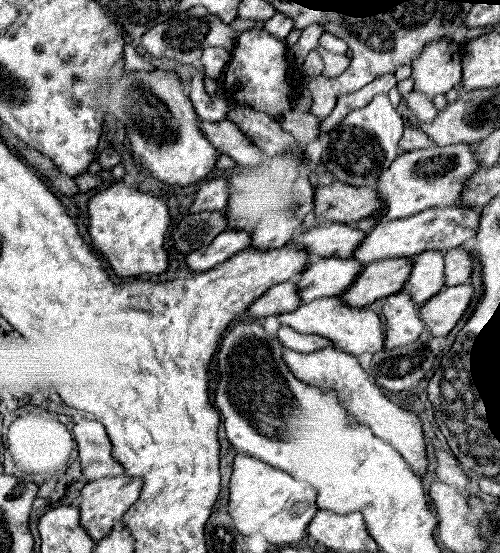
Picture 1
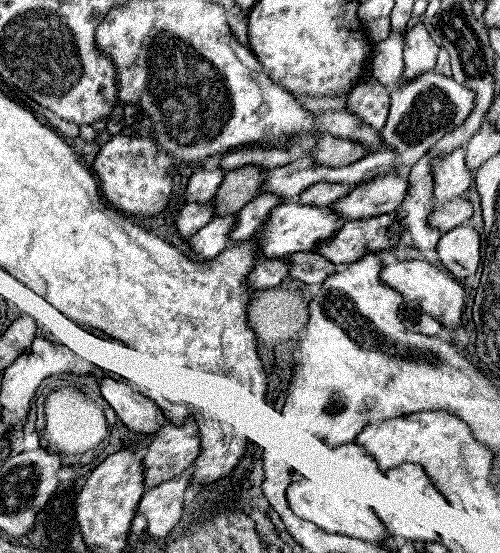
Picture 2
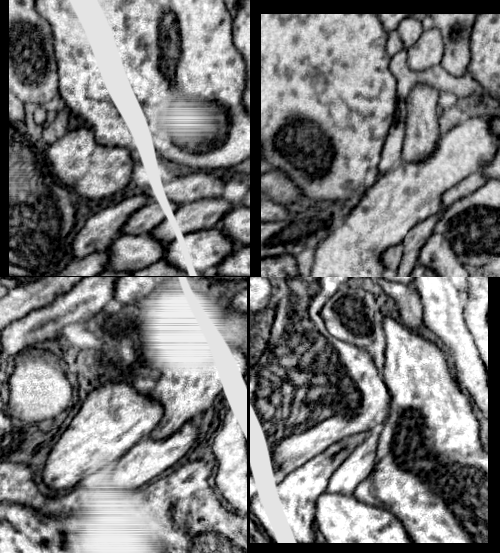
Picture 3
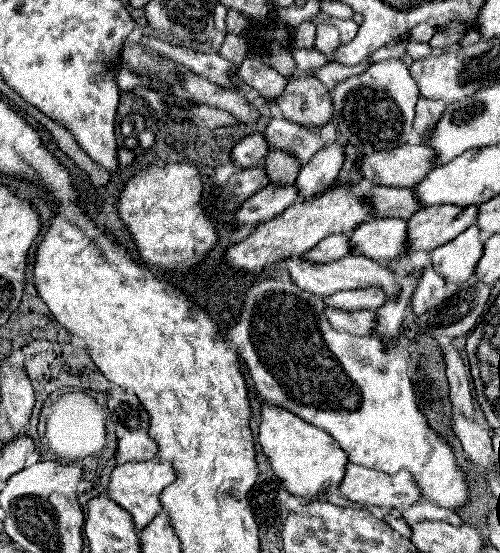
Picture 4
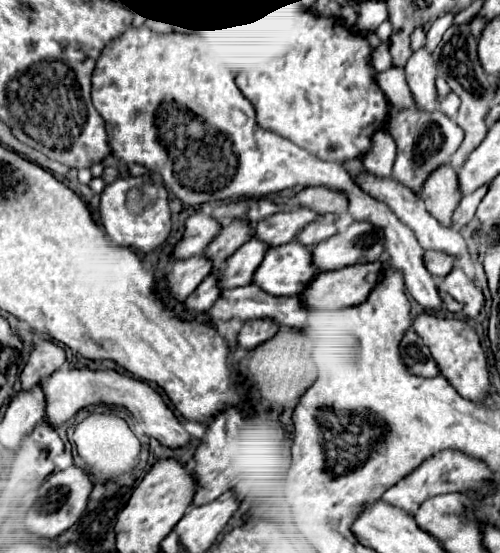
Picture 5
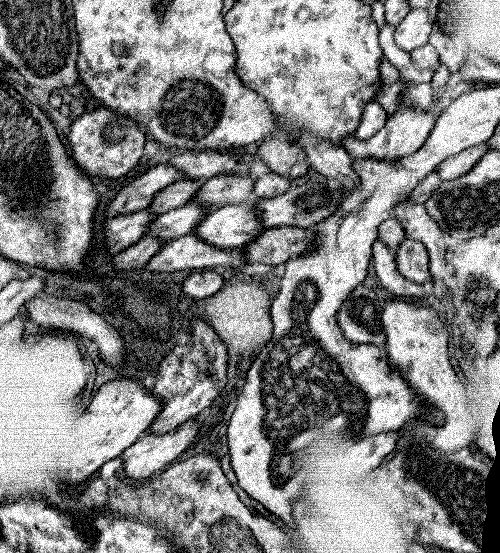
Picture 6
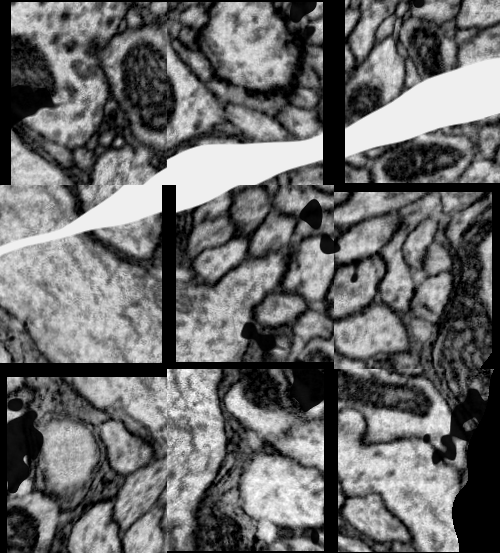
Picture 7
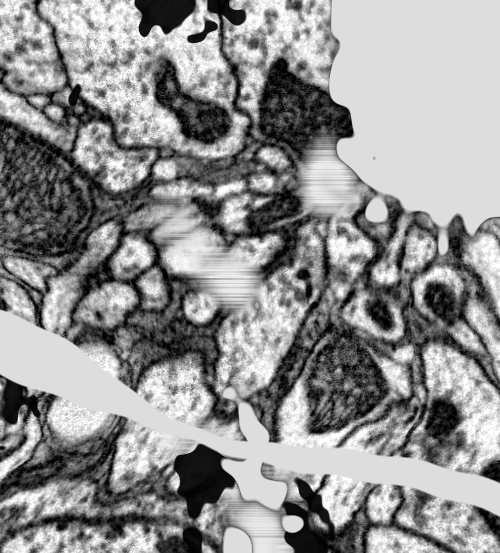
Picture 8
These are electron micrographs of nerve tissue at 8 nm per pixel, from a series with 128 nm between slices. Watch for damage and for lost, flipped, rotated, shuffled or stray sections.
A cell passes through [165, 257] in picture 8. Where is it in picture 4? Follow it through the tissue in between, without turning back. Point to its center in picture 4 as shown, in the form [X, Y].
[381, 238]

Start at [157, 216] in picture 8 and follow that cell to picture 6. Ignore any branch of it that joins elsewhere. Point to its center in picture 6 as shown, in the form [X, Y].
[182, 192]

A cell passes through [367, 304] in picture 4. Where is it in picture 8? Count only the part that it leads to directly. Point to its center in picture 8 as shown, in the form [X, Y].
[155, 292]

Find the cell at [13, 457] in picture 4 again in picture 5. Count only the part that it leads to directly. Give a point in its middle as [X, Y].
[68, 390]

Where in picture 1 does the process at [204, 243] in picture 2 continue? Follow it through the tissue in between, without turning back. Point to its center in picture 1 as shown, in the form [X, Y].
[226, 244]

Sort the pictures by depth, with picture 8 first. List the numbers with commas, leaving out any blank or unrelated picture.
8, 3, 6, 5, 2, 7, 1, 4

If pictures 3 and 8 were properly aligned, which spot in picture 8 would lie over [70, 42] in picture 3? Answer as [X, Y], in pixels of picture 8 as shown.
[86, 46]

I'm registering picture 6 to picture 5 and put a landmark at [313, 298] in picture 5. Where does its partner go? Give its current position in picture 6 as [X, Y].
[276, 252]

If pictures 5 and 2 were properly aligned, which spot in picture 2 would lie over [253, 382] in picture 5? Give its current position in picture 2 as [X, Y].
[243, 330]

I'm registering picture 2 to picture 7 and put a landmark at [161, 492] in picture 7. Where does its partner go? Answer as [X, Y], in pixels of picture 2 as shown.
[180, 471]

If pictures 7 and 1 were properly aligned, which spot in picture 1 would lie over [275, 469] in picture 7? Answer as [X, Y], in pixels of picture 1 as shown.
[270, 490]

